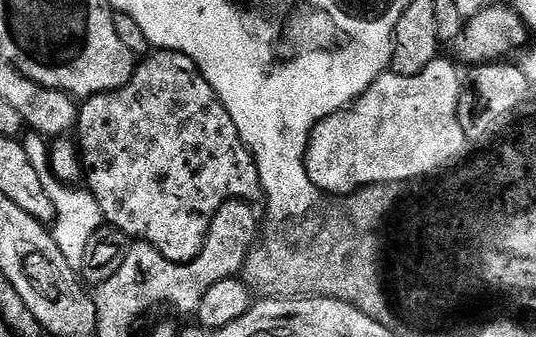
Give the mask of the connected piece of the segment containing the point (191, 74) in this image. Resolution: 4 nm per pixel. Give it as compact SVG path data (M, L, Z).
M155 50L142 57L136 63L135 73L121 86L112 92L102 92L96 96L86 97L79 104L79 118L77 121L77 147L79 159L83 165L82 179L88 192L97 198L97 206L101 206L101 214L104 221L110 227L121 230L132 241L143 241L154 246L165 259L173 263L188 263L199 257L199 252L209 239L211 230L211 219L213 219L219 208L226 200L254 201L254 196L260 195L259 171L255 165L255 155L247 148L247 144L241 138L233 118L229 118L229 110L217 98L213 86L205 82L201 70L185 54L180 52L169 52L166 50Z

